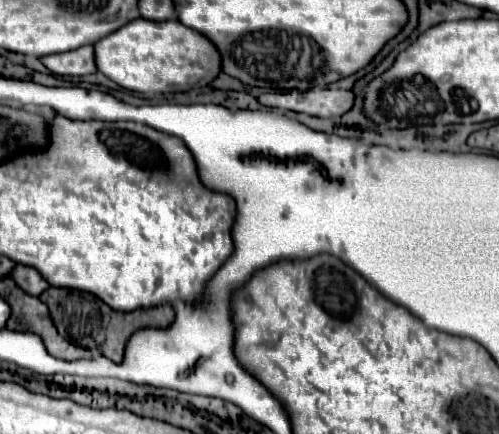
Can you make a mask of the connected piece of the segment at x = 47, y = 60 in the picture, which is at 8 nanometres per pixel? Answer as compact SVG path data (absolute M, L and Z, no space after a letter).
M81 46L73 52L61 52L41 58L41 64L57 76L85 76L95 70L93 46Z

